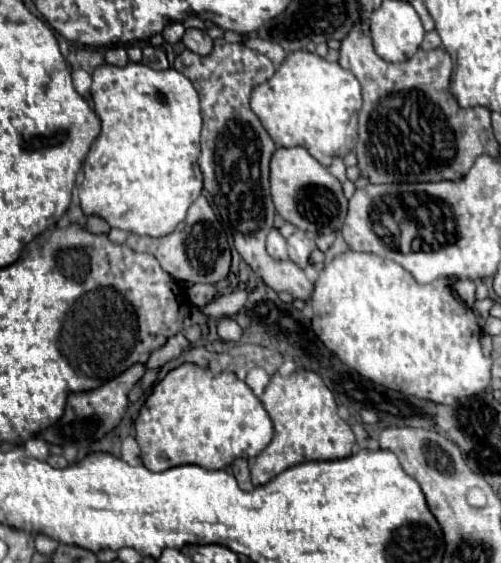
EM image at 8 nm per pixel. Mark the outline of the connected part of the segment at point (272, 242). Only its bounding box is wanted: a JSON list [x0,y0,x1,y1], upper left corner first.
[266,229,288,261]

